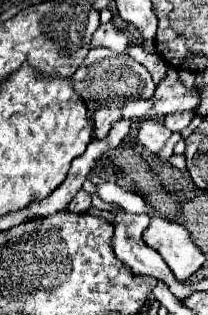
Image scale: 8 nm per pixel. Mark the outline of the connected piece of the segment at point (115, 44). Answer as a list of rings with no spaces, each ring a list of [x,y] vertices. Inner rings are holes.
[[[101,24],[91,38],[91,48],[109,48],[115,52],[125,52],[127,46],[129,46],[129,38],[113,24]]]

